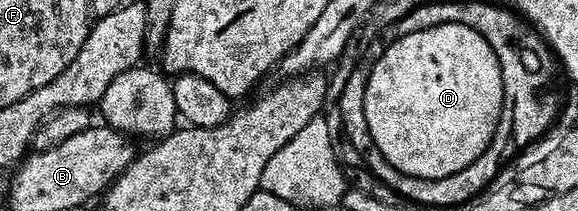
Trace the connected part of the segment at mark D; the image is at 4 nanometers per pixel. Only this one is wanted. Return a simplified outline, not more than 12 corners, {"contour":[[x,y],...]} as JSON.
{"contour":[[471,27],[411,31],[365,81],[372,148],[443,179],[475,163],[503,103]]}

